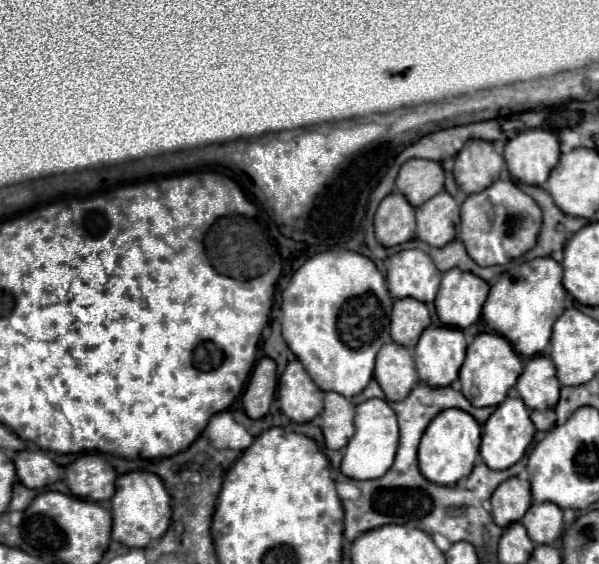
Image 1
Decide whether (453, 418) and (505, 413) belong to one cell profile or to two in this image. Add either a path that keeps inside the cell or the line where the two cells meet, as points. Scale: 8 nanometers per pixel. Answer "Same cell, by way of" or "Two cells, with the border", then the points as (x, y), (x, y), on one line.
Two cells, with the border (479, 461), (479, 448), (481, 445), (482, 425)

